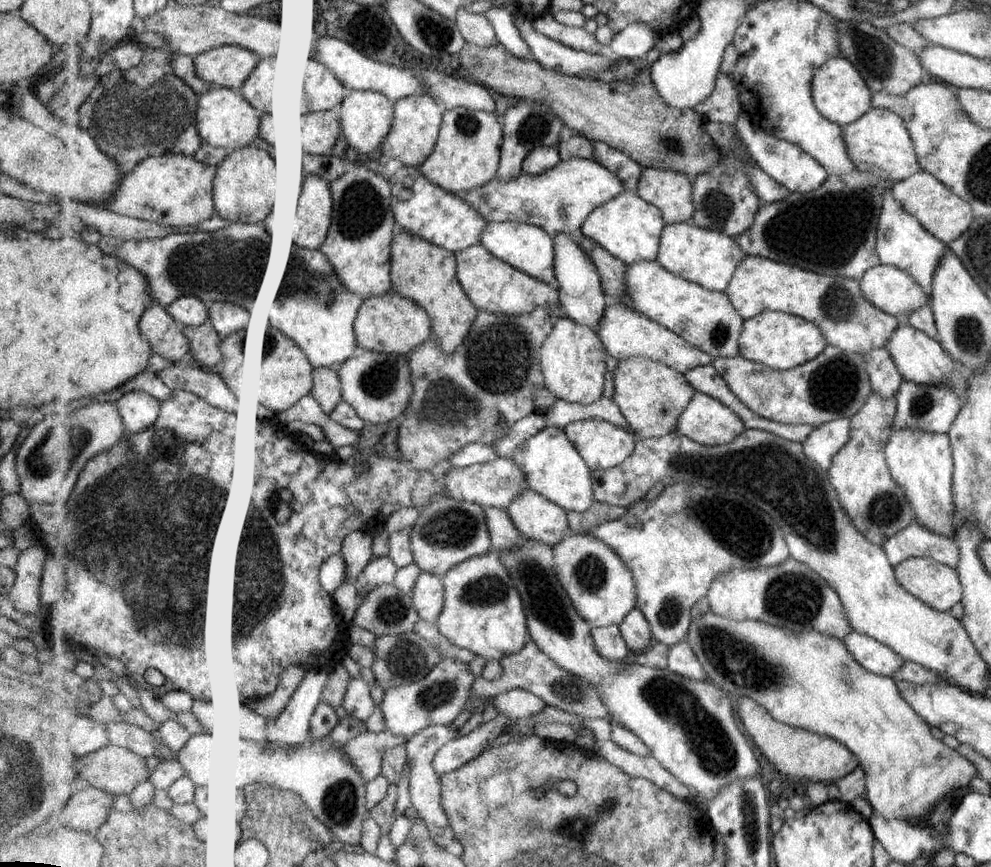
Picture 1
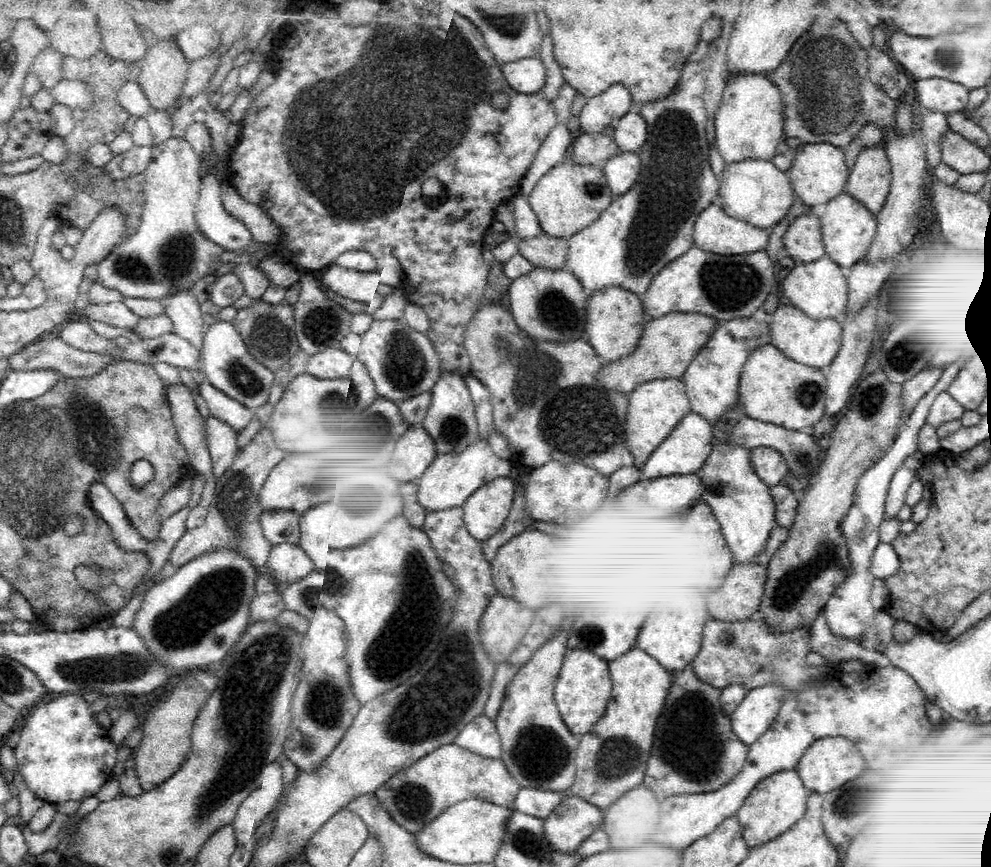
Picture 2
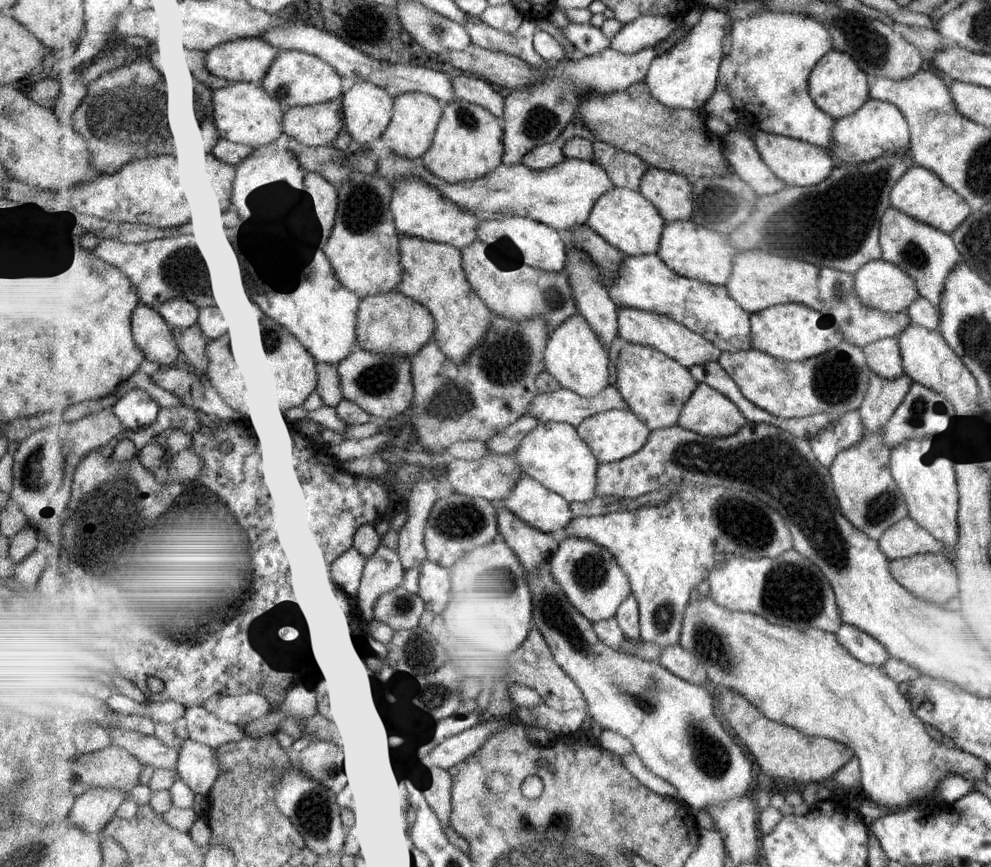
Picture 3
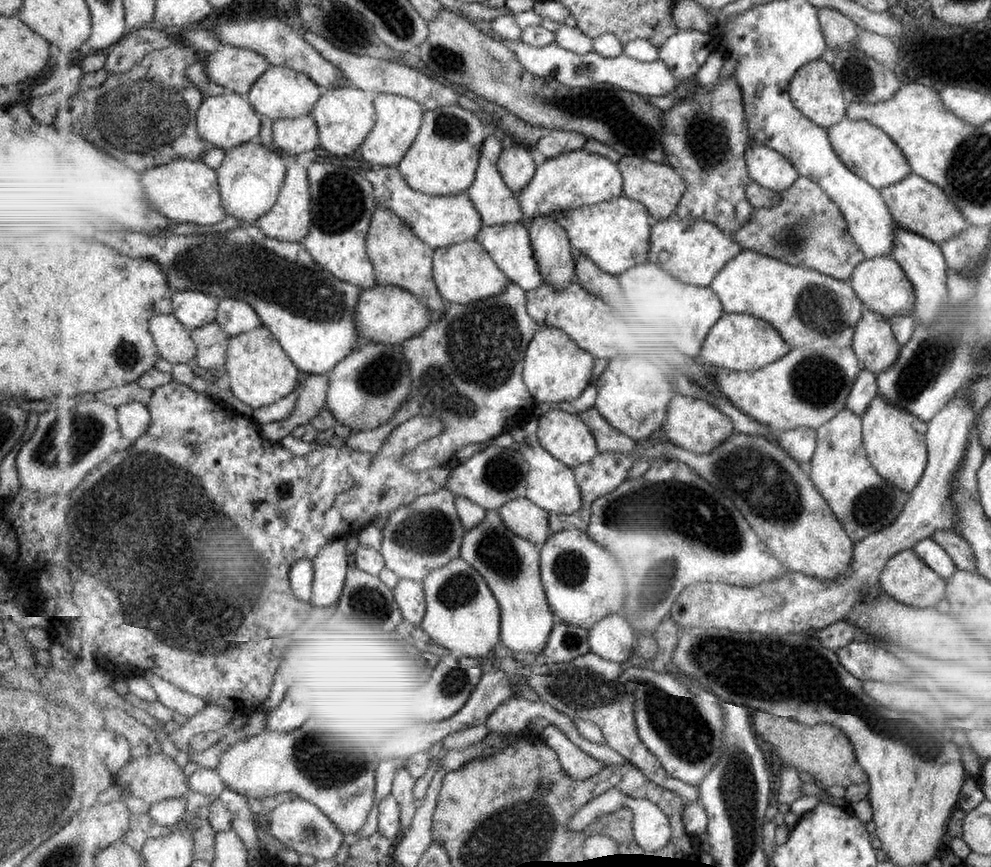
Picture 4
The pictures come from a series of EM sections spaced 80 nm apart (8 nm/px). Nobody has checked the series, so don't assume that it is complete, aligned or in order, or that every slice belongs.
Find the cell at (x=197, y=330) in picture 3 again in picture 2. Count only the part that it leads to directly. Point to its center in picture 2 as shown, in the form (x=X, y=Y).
(x=593, y=150)

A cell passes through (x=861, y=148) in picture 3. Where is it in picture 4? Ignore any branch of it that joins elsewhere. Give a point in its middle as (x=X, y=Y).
(x=867, y=150)

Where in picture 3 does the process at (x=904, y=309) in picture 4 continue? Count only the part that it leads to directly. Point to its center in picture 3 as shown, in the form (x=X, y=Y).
(x=880, y=285)

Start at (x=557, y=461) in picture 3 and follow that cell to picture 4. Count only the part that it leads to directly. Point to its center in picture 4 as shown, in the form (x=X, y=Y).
(x=553, y=485)

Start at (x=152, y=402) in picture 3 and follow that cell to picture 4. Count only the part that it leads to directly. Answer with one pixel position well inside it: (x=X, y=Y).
(x=136, y=419)

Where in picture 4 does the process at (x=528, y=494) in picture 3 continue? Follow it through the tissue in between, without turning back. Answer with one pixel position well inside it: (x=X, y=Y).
(x=525, y=519)

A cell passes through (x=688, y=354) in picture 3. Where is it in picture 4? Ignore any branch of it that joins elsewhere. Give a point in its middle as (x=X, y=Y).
(x=600, y=329)

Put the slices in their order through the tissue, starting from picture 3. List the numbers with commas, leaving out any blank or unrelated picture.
3, 1, 2, 4

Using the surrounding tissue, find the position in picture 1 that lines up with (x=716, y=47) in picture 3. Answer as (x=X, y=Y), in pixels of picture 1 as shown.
(x=716, y=49)

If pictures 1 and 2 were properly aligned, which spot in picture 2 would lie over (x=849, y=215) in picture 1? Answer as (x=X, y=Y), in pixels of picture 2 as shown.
(x=708, y=768)

